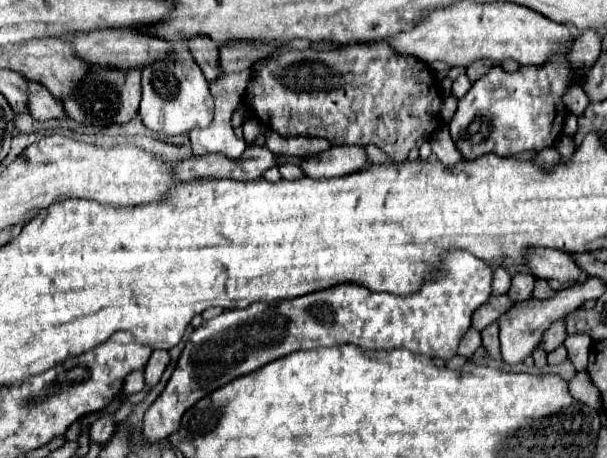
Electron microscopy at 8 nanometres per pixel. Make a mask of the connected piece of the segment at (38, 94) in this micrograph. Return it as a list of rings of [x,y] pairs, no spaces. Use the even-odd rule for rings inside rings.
[[[29,81],[29,101],[27,101],[27,111],[33,119],[37,121],[49,121],[49,119],[63,119],[65,111],[61,101],[53,99],[53,95],[39,83]]]

